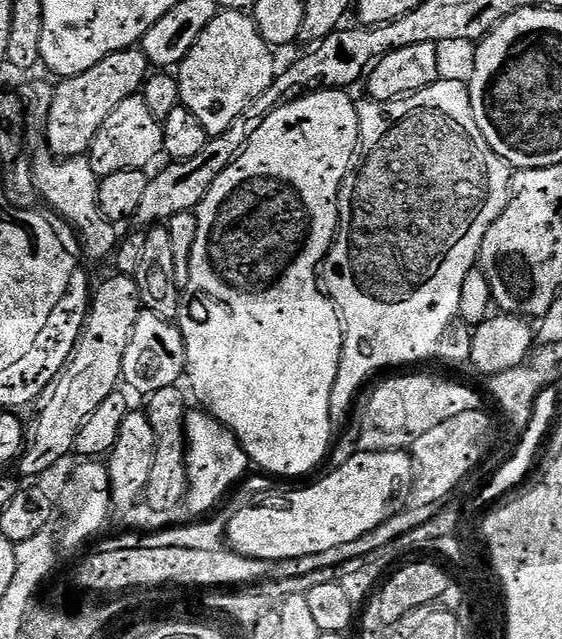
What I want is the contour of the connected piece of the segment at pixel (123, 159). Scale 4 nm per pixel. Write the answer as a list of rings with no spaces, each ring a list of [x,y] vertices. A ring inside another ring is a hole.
[[[138,94],[119,102],[119,106],[111,110],[107,122],[99,126],[99,134],[95,134],[87,153],[87,163],[91,170],[95,170],[98,178],[119,174],[119,170],[145,170],[157,155],[162,155],[164,146],[162,121],[151,114],[144,95]]]

